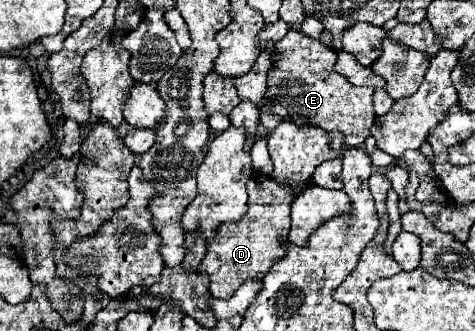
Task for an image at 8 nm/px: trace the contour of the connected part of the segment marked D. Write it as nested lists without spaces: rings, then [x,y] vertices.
[[[252,174],[248,180],[248,212],[240,222],[218,228],[198,270],[210,276],[210,292],[214,298],[230,298],[246,278],[262,280],[274,260],[284,256],[280,240],[290,230],[290,204],[294,196],[270,176]]]

